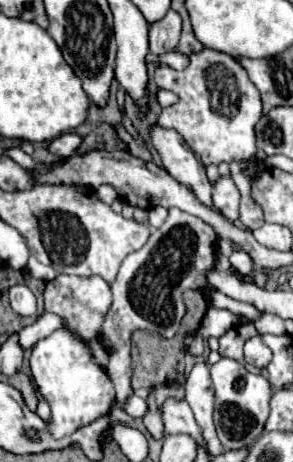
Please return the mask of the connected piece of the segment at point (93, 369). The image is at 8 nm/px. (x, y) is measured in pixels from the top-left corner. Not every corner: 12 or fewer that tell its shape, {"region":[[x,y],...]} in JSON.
{"region":[[67,328],[29,362],[51,406],[47,430],[69,436],[111,410],[115,390]]}

